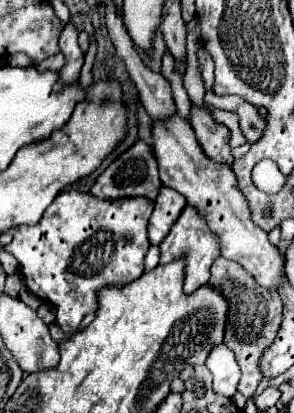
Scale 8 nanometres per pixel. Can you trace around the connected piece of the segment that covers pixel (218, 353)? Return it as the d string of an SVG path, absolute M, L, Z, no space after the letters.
M225 343L213 345L205 365L213 373L213 391L225 397L233 397L237 393L237 383L241 379L241 371L233 351Z

